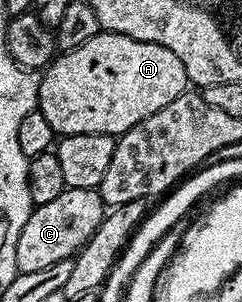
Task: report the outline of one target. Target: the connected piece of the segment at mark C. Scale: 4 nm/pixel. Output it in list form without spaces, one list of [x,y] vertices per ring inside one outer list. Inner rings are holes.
[[[67,188],[53,202],[37,205],[31,211],[28,222],[24,222],[24,230],[20,230],[20,238],[16,242],[18,271],[44,270],[56,262],[77,256],[102,225],[103,219],[102,196],[92,188]]]

